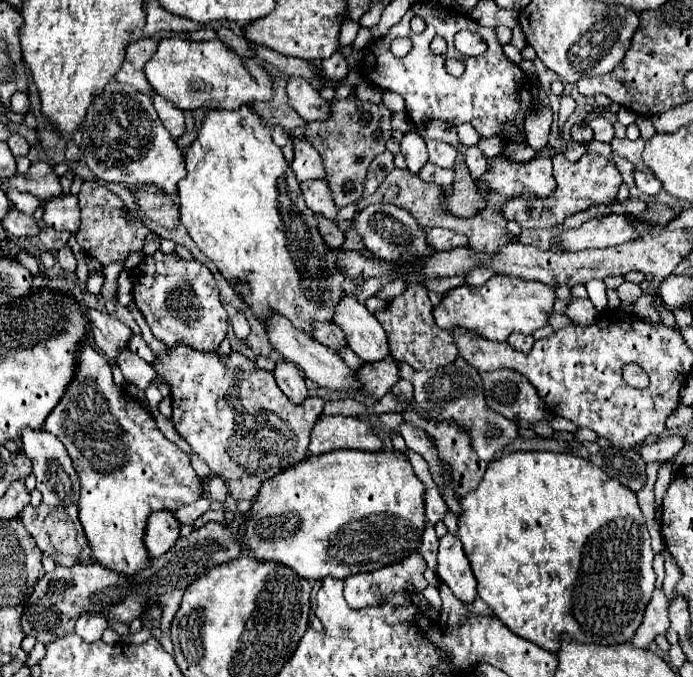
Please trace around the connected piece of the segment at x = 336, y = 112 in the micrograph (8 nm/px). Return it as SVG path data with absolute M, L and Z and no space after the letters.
M361 99L333 101L333 111L327 121L307 123L305 139L311 139L313 147L321 153L321 157L325 157L329 189L333 193L335 203L345 207L361 197L367 167L385 149L389 137L391 111L383 103L371 103Z

